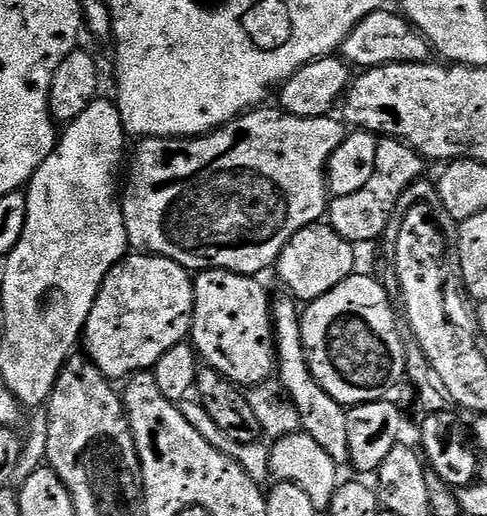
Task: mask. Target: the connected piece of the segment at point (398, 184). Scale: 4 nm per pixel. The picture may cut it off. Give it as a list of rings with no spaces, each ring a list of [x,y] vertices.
[[[381,137],[378,141],[378,164],[374,164],[374,176],[363,188],[358,188],[350,196],[333,197],[328,204],[327,225],[332,227],[338,236],[353,244],[380,240],[386,232],[388,218],[395,210],[399,197],[414,182],[425,177],[425,159],[411,146],[399,142],[396,138]]]

